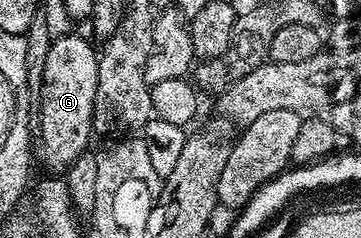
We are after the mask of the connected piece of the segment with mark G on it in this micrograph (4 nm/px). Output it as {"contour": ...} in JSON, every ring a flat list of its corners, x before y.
{"contour":[[61,37,52,42,47,53,47,65,43,70,42,103,39,105,39,115,36,124,41,124,41,153,50,165,50,170,65,171,81,154,90,148,89,137,93,131,93,100,97,86,97,58,96,48,92,49,81,37]]}

